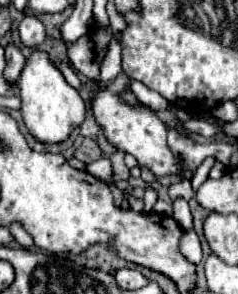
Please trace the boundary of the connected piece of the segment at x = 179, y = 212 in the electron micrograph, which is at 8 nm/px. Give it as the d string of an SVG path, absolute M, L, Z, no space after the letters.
M175 199L173 201L173 219L185 227L185 229L191 229L193 227L193 217L191 217L191 211L189 211L189 205L185 199Z

